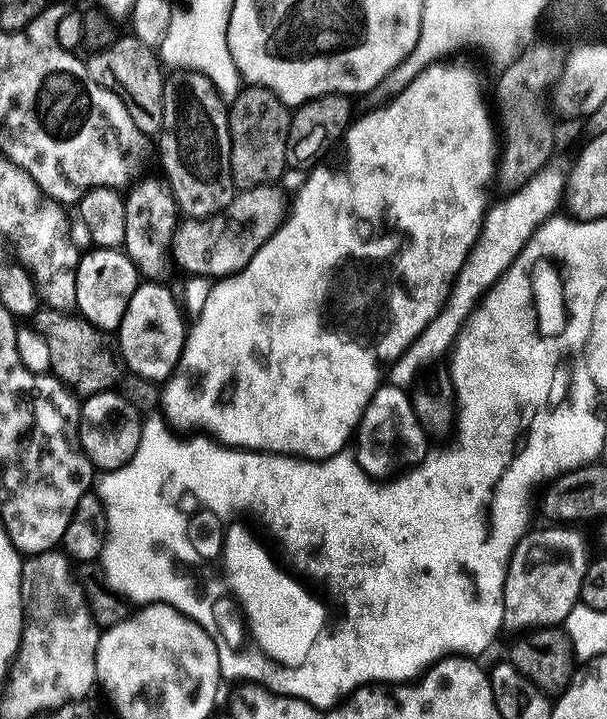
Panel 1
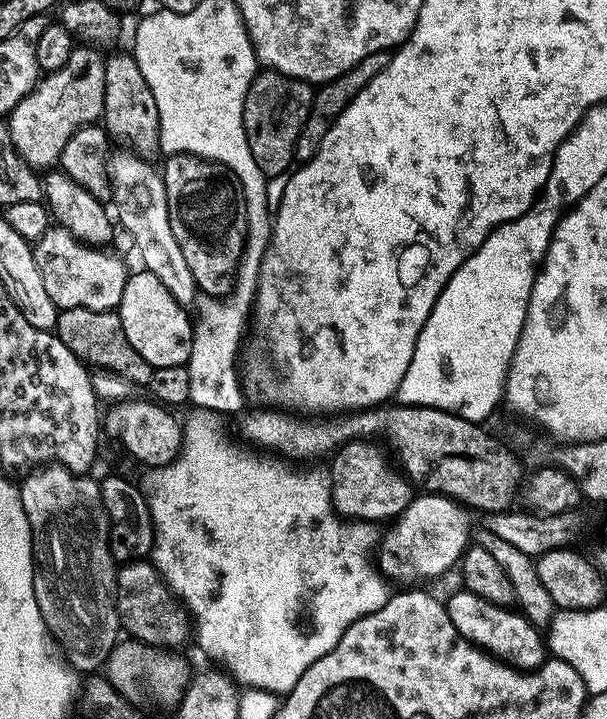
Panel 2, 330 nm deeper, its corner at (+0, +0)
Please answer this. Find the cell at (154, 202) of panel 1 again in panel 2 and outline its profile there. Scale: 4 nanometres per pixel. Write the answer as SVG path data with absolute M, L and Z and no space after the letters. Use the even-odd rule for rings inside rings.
M116 52L104 61L105 66L105 100L102 115L103 123L113 137L128 136L131 148L137 155L152 158L160 152L160 119L158 106L154 103L154 94L138 70L135 55ZM105 121L105 122L104 122ZM108 123L108 124L107 124Z

